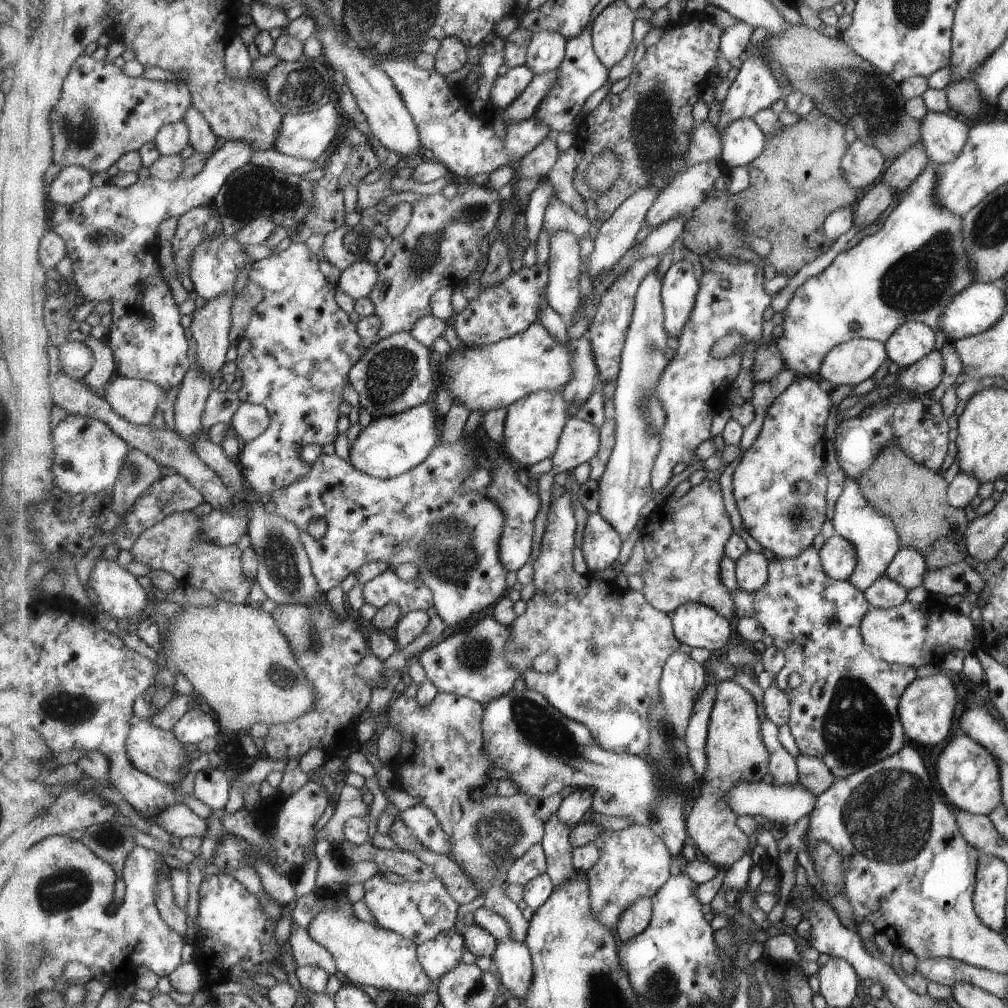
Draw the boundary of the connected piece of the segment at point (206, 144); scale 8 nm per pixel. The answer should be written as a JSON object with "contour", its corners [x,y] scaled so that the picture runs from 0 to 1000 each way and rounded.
{"contour":[[[191,103],[184,112],[188,127],[188,143],[193,152],[201,152],[204,157],[209,157],[211,152],[217,147],[215,145],[215,134],[209,127],[207,120],[198,109]]]}

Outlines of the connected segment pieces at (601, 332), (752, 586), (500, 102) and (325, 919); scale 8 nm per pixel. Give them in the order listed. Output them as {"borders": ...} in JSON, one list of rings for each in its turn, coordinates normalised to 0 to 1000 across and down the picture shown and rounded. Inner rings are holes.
{"borders":[[[[650,253],[641,257],[634,257],[624,265],[615,275],[603,286],[603,289],[594,297],[593,309],[588,315],[588,319],[582,328],[582,333],[586,335],[591,360],[594,366],[594,375],[601,382],[615,372],[617,364],[617,353],[623,336],[623,327],[627,321],[627,315],[631,305],[631,292],[635,285],[635,280],[651,267],[656,260],[658,253]]],[[[741,545],[735,554],[729,557],[730,573],[733,583],[749,587],[757,583],[764,570],[764,556],[756,548]]],[[[522,64],[505,68],[499,75],[494,75],[486,92],[485,104],[503,108],[520,90],[531,73]]],[[[327,889],[331,898],[315,905],[306,917],[307,927],[330,945],[335,962],[345,974],[387,983],[422,986],[430,971],[420,960],[415,937],[369,915],[356,913],[346,894]]]]}

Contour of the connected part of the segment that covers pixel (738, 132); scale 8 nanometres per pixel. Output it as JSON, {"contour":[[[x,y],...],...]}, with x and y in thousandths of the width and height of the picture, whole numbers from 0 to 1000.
{"contour":[[[737,116],[724,123],[717,135],[716,151],[719,166],[738,167],[757,153],[761,133],[745,116]]]}

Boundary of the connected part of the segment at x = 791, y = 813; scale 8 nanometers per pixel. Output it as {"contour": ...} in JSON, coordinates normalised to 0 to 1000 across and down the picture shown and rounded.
{"contour":[[[757,774],[753,777],[735,777],[720,791],[725,806],[734,809],[758,810],[771,819],[777,819],[779,824],[785,823],[795,813],[805,810],[809,804],[812,790],[808,789],[795,775],[771,780],[768,776]]]}

